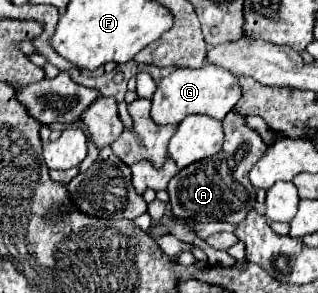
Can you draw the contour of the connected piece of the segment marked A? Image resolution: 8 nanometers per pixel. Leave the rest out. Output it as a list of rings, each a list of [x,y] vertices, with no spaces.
[[[230,111],[224,121],[224,147],[214,157],[192,163],[190,167],[176,173],[176,177],[168,185],[170,209],[176,219],[194,219],[194,217],[210,217],[214,221],[240,223],[246,213],[254,209],[256,189],[250,185],[248,173],[256,165],[256,161],[264,155],[266,145],[260,135],[244,125],[244,117]]]

